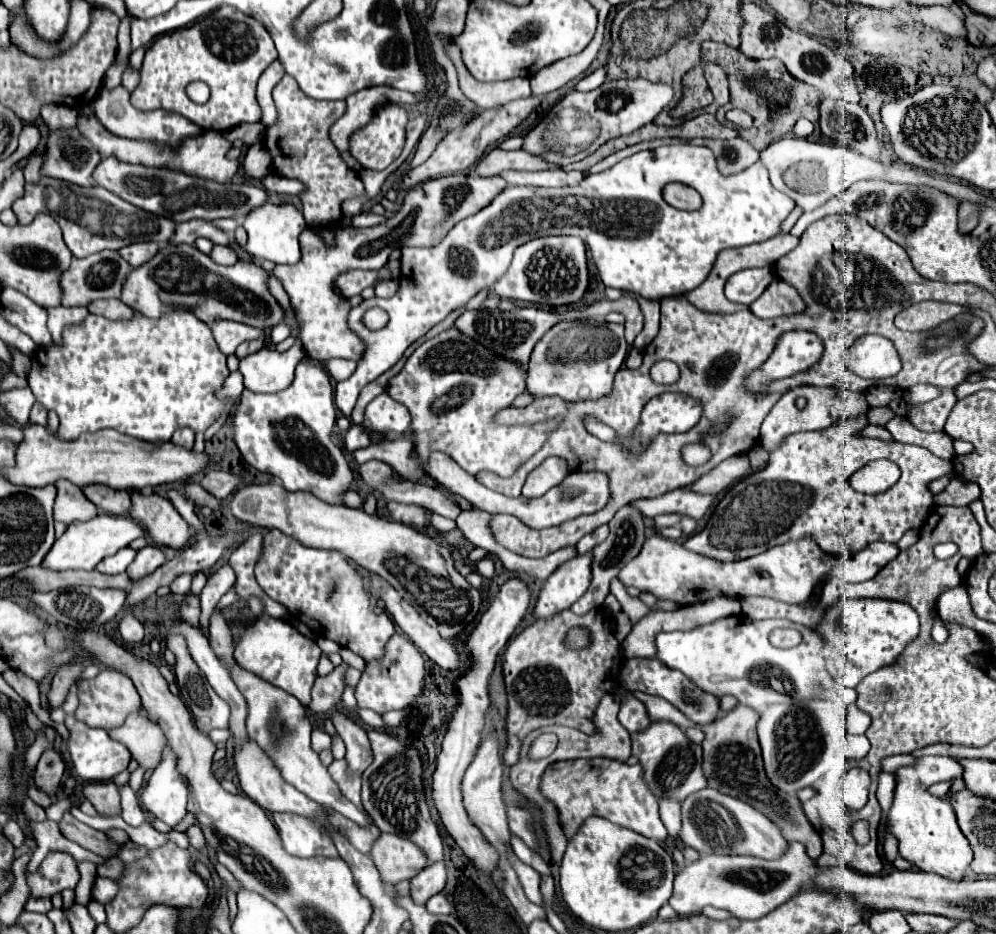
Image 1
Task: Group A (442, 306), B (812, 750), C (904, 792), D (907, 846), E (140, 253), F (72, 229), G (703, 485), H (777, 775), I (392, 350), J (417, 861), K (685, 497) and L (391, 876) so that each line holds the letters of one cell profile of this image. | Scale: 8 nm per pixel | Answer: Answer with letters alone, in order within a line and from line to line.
A I
B H
C D
E
F
G
J L
K

